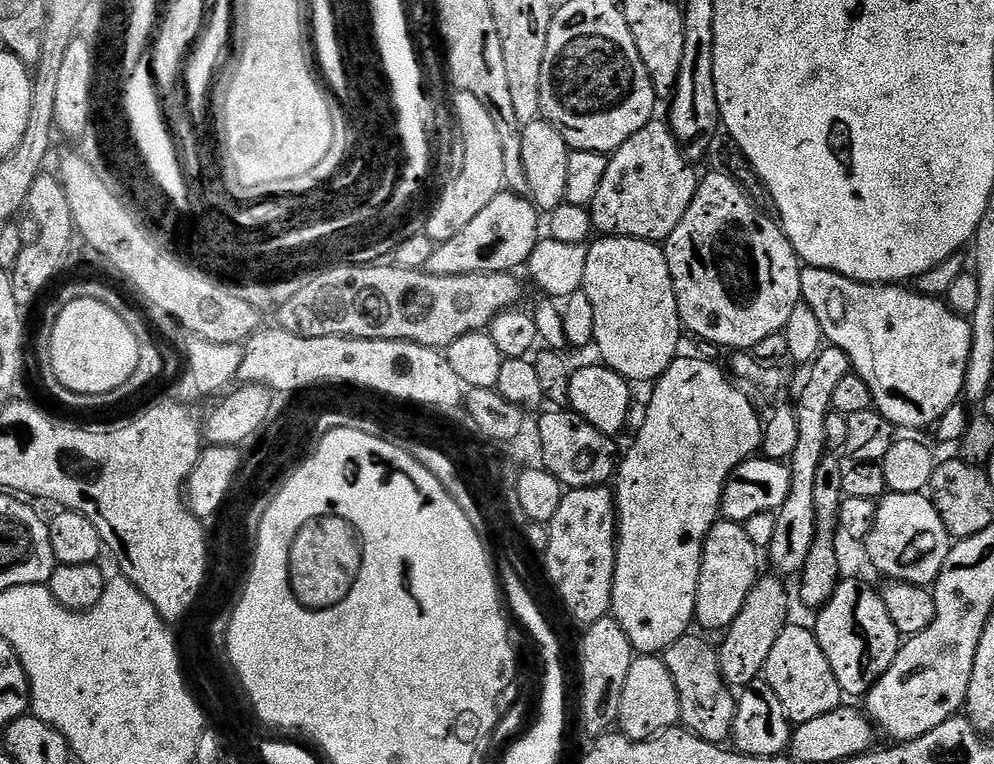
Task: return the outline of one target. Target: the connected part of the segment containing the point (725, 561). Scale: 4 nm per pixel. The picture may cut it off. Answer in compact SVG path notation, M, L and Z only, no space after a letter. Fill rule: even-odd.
M723 518L717 519L704 539L700 554L694 617L697 625L701 624L708 632L718 631L717 633L727 630L732 625L741 610L746 594L758 579L756 556L757 549L753 548L750 538L744 533L743 524Z

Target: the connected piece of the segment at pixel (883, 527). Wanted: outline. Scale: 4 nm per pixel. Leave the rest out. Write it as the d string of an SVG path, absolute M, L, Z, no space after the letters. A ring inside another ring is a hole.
M888 492L879 497L872 513L872 529L864 541L863 551L868 551L868 560L889 581L902 584L928 586L935 581L940 571L942 547L940 536L945 535L943 524L927 495L915 492L902 494Z

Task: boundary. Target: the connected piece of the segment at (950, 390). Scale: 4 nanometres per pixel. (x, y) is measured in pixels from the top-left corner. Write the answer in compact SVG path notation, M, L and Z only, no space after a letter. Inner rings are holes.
M807 266L800 269L800 298L808 305L817 319L823 339L831 347L838 349L851 364L851 371L868 388L870 404L880 416L890 421L897 429L900 428L920 428L923 424L931 425L940 419L951 404L957 403L961 397L964 386L964 371L968 368L968 355L974 349L972 346L972 329L969 321L963 316L956 315L950 308L946 307L943 299L935 300L932 296L923 296L920 292L911 292L908 286L897 286L896 284L862 284L859 280L851 280L837 272L831 272L825 268L809 268Z

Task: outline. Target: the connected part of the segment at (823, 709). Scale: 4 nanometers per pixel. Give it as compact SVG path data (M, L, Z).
M786 626L781 630L778 642L774 642L764 662L762 680L768 683L767 691L771 699L778 705L784 719L792 726L810 722L810 718L822 718L822 714L830 714L842 704L840 687L818 646L815 631L811 627Z

